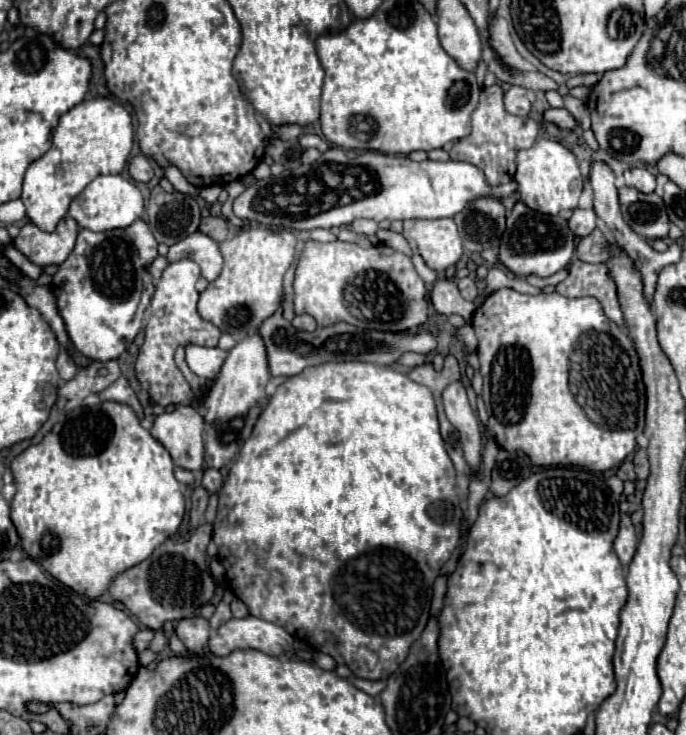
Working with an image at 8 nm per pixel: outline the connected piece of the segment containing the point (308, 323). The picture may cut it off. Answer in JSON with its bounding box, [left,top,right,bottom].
[292,315,316,331]

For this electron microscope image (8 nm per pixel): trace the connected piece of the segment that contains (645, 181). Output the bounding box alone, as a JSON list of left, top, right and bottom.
[624,167,656,193]

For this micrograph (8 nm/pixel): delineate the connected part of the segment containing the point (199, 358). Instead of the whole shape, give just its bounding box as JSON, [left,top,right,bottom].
[186,345,228,379]

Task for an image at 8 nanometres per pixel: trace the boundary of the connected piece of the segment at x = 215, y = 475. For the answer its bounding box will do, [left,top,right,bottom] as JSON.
[202,469,222,493]

